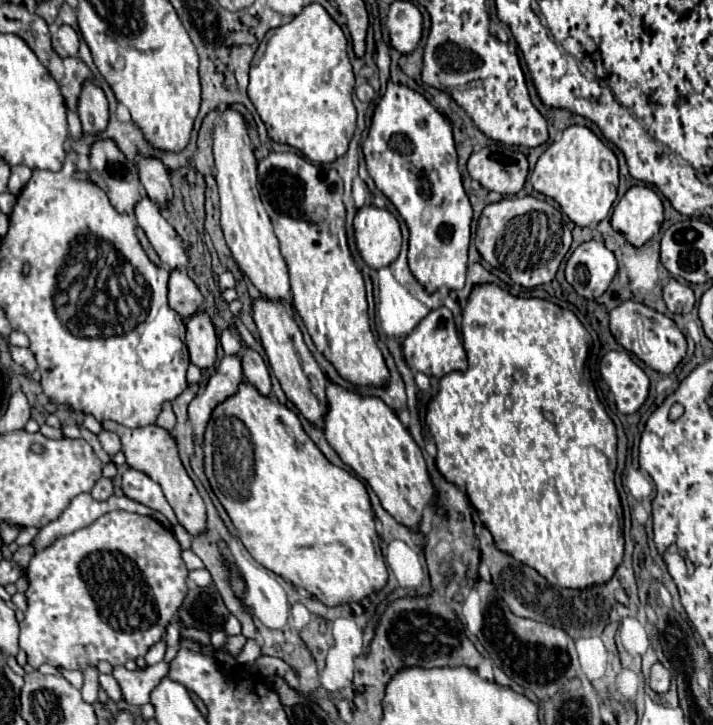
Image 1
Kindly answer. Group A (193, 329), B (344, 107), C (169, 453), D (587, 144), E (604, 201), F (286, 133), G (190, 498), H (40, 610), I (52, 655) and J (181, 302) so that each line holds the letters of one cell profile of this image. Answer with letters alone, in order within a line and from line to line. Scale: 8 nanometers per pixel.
A
B F
C G
D E
H I
J

